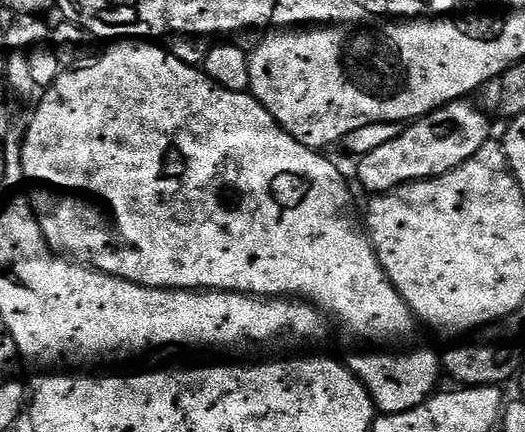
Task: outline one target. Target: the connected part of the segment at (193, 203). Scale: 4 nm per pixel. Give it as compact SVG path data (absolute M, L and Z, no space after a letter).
M115 42L110 45L111 48L102 53L94 62L88 63L86 66L75 66L70 70L60 71L59 77L55 79L50 86L42 93L43 96L39 100L39 105L35 108L35 113L31 116L31 125L28 123L25 128L23 138L23 178L24 181L35 191L33 195L33 207L35 215L39 218L39 225L45 234L47 243L51 245L51 249L63 258L70 258L72 261L78 262L88 268L94 268L101 272L108 272L110 276L116 276L122 280L128 280L134 284L140 284L146 288L186 288L188 290L210 290L212 292L241 292L245 296L258 296L260 298L298 298L308 304L315 305L320 312L328 317L336 316L341 323L347 327L347 336L351 339L352 352L345 356L345 363L351 369L351 373L356 376L362 384L367 385L367 392L371 395L371 400L375 403L376 409L380 413L392 416L393 414L401 414L413 410L417 406L421 406L429 397L440 387L439 372L441 376L441 356L435 353L431 348L422 348L419 340L415 337L415 327L417 321L415 315L411 313L411 308L401 298L401 294L393 286L393 282L387 276L386 268L381 266L381 262L375 248L371 245L371 237L367 235L364 225L359 224L351 217L351 188L347 185L345 177L339 173L339 168L331 160L326 160L322 151L306 148L301 146L301 142L297 142L297 138L293 138L287 131L280 126L273 118L273 114L269 114L269 110L265 110L265 106L261 106L261 102L251 95L250 91L234 92L233 90L225 90L221 86L217 86L211 81L206 74L198 67L181 62L175 55L168 52L166 48L154 42Z

